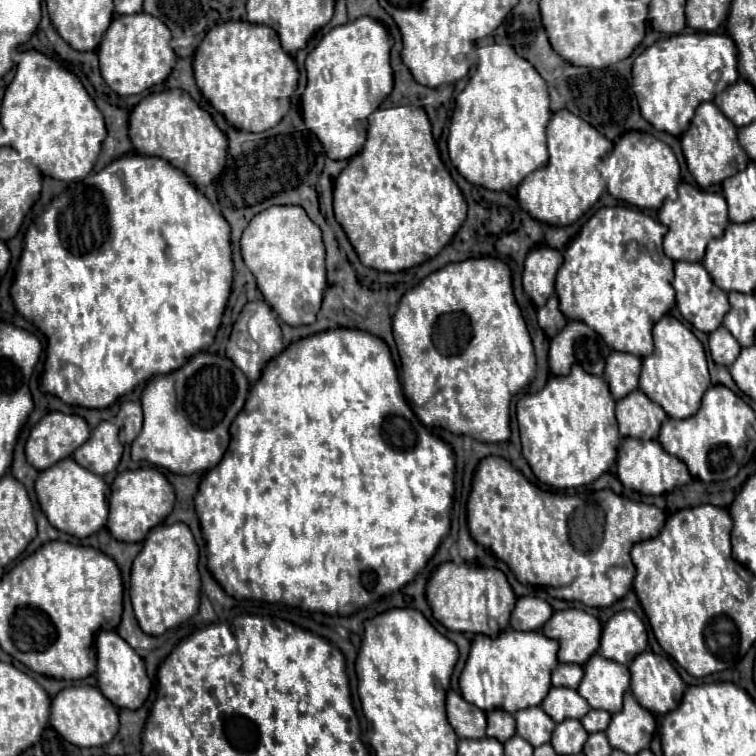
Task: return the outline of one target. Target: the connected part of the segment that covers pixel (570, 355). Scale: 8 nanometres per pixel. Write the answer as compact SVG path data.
M567 322L567 326L551 340L549 366L555 376L567 376L573 364L585 368L585 372L601 376L605 360L611 348L603 342L595 330L583 322Z

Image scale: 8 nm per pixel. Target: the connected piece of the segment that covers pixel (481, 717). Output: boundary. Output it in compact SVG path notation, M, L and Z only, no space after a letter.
M447 694L447 720L459 738L483 738L487 728L485 712L471 706L461 694Z

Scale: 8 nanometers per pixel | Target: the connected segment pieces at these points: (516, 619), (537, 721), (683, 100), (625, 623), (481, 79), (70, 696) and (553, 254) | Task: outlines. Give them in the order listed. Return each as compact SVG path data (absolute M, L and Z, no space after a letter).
M523 596L517 600L517 606L511 614L511 628L513 630L539 630L553 614L553 608L537 598L537 596Z
M539 706L515 712L515 720L517 720L517 734L527 742L531 742L531 746L537 748L551 740L555 722Z
M677 34L657 40L633 62L633 90L643 118L657 130L671 136L687 132L695 108L701 102L711 102L723 88L735 84L737 48L725 34Z
M633 610L617 612L603 628L599 654L629 666L635 656L647 650L647 628Z
M483 46L477 56L477 70L455 100L447 140L449 156L467 182L493 192L507 192L549 160L545 138L551 118L549 90L537 70L511 46Z
M69 686L61 690L53 702L51 702L51 726L57 730L61 738L67 742L79 746L79 748L91 748L91 746L105 746L109 744L117 730L119 730L119 716L115 706L103 698L99 688L93 686Z
M549 246L533 248L525 258L523 270L523 292L541 308L549 296L555 292L555 274L563 264L559 250Z

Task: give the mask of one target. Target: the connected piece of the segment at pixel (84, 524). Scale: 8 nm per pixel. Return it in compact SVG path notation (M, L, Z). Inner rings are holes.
M65 458L55 466L39 472L35 492L47 520L61 532L67 532L77 538L87 538L101 530L107 522L109 502L105 480L97 474L91 474L89 470L83 470L83 466L79 466L73 458Z

